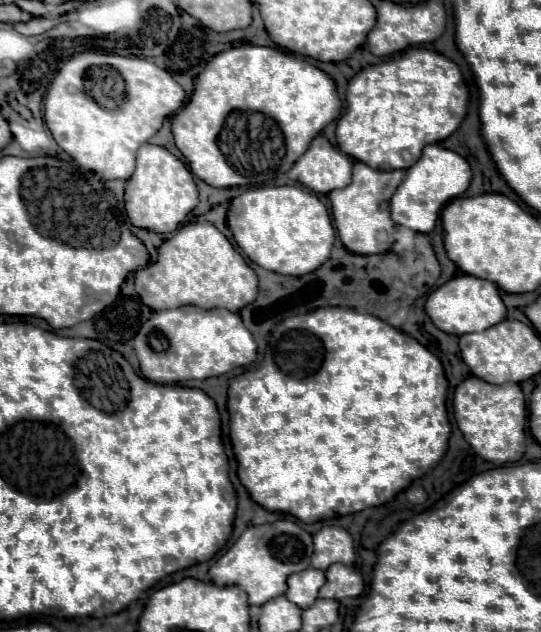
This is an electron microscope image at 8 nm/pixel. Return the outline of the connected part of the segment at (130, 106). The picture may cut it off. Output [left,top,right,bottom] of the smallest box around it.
[44,52,184,180]

